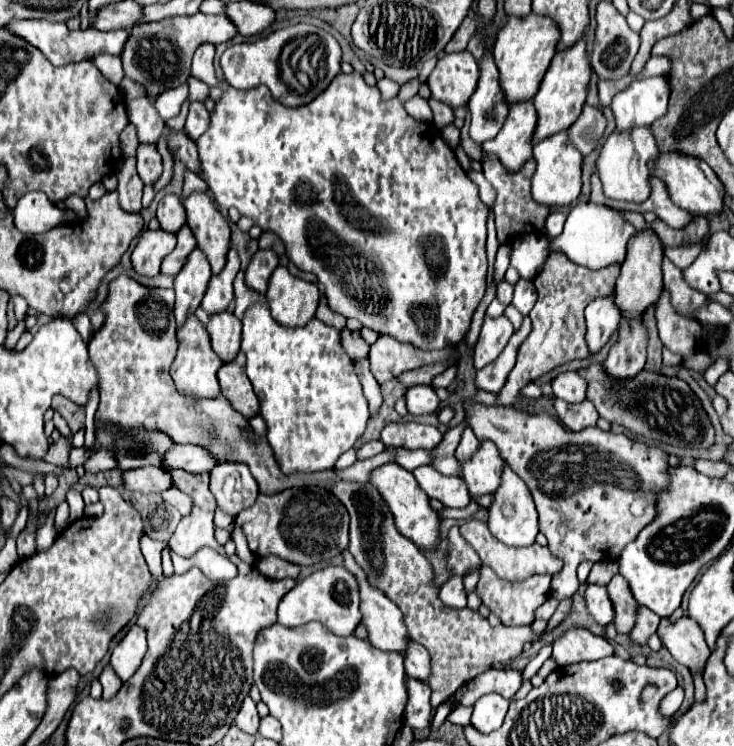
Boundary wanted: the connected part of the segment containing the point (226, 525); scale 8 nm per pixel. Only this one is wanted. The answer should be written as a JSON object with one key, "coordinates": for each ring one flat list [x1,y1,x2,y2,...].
{"coordinates":[[217,507,214,515,214,526,215,528,222,527,222,529,231,531,231,528,234,526,234,517,225,514]]}

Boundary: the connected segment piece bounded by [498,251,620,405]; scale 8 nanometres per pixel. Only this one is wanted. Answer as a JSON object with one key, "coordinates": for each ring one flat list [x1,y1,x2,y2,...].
{"coordinates":[[552,251,548,255,544,269,534,277,538,301,530,311,532,331,518,349,516,365,500,391,498,405,512,405,520,395,522,383,528,383,566,361,588,357,588,345,584,345,584,329,586,329,584,309,592,299,612,293,618,273,620,273,618,265,608,265,604,267,604,271,590,271,584,269,582,265,572,265,572,261,568,261,568,257,564,257,564,253,560,251]]}

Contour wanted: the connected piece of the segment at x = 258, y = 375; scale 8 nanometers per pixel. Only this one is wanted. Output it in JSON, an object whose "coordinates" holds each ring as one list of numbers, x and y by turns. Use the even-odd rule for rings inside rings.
{"coordinates":[[262,295,262,299,256,301,256,305,250,305,242,317,242,353,246,355,246,375,260,399,260,415,268,425,268,443,274,449,274,457,282,471,294,473,332,469,336,459,354,447,370,417,360,379,354,373,352,359,340,345,338,331,324,325,324,321,316,321,316,317,304,327,282,327,270,313,268,297]]}

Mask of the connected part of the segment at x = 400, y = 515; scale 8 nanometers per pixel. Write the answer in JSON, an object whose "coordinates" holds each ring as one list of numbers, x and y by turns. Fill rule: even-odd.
{"coordinates":[[384,463,384,465,376,467,374,471,370,471,370,485,374,485,378,489,378,493,384,497,384,501,388,503,390,511,394,513,396,527,404,537,412,539,422,549,432,549,436,545,438,523,440,523,438,513,430,507,428,495,418,487,418,483,410,471,406,471,398,463]]}

